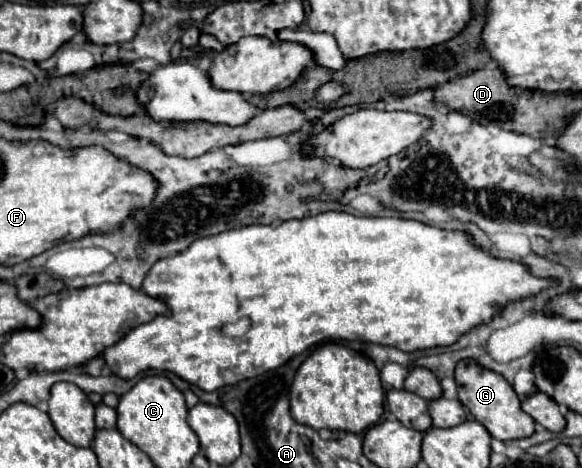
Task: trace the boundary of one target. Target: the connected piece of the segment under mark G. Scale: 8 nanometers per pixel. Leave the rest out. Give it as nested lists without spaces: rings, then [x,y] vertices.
[[[467,358],[457,364],[455,382],[457,382],[461,404],[475,416],[477,422],[481,422],[487,428],[487,432],[493,438],[505,442],[505,440],[527,438],[535,432],[535,420],[521,410],[515,390],[511,388],[509,382],[505,382],[505,378],[501,374],[483,368],[473,358]]]

